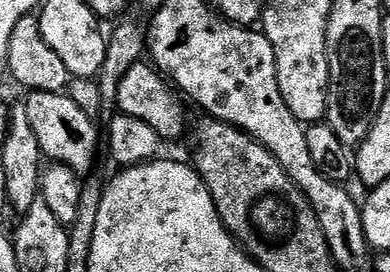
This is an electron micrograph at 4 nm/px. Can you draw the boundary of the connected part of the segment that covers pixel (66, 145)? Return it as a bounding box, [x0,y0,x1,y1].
[22,91,96,173]

